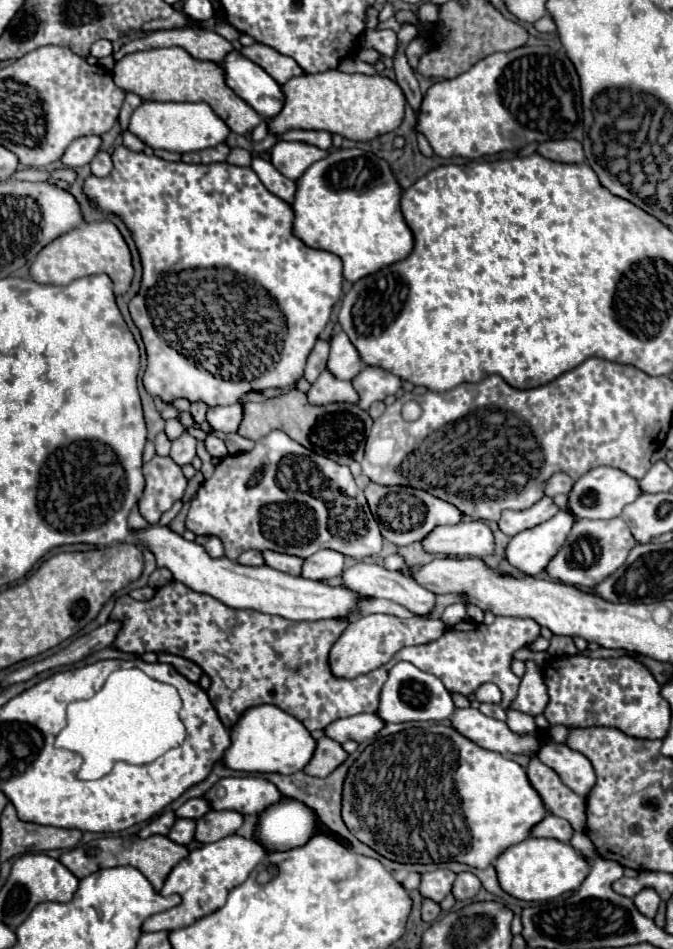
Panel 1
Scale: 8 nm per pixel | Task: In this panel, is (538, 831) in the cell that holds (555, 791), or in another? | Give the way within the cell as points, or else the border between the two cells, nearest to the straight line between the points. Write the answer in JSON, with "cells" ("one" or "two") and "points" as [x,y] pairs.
{"cells":"two","points":[[549,813],[557,815],[557,817],[562,817],[563,819],[566,819],[571,824],[571,827],[573,827],[574,832]]}

